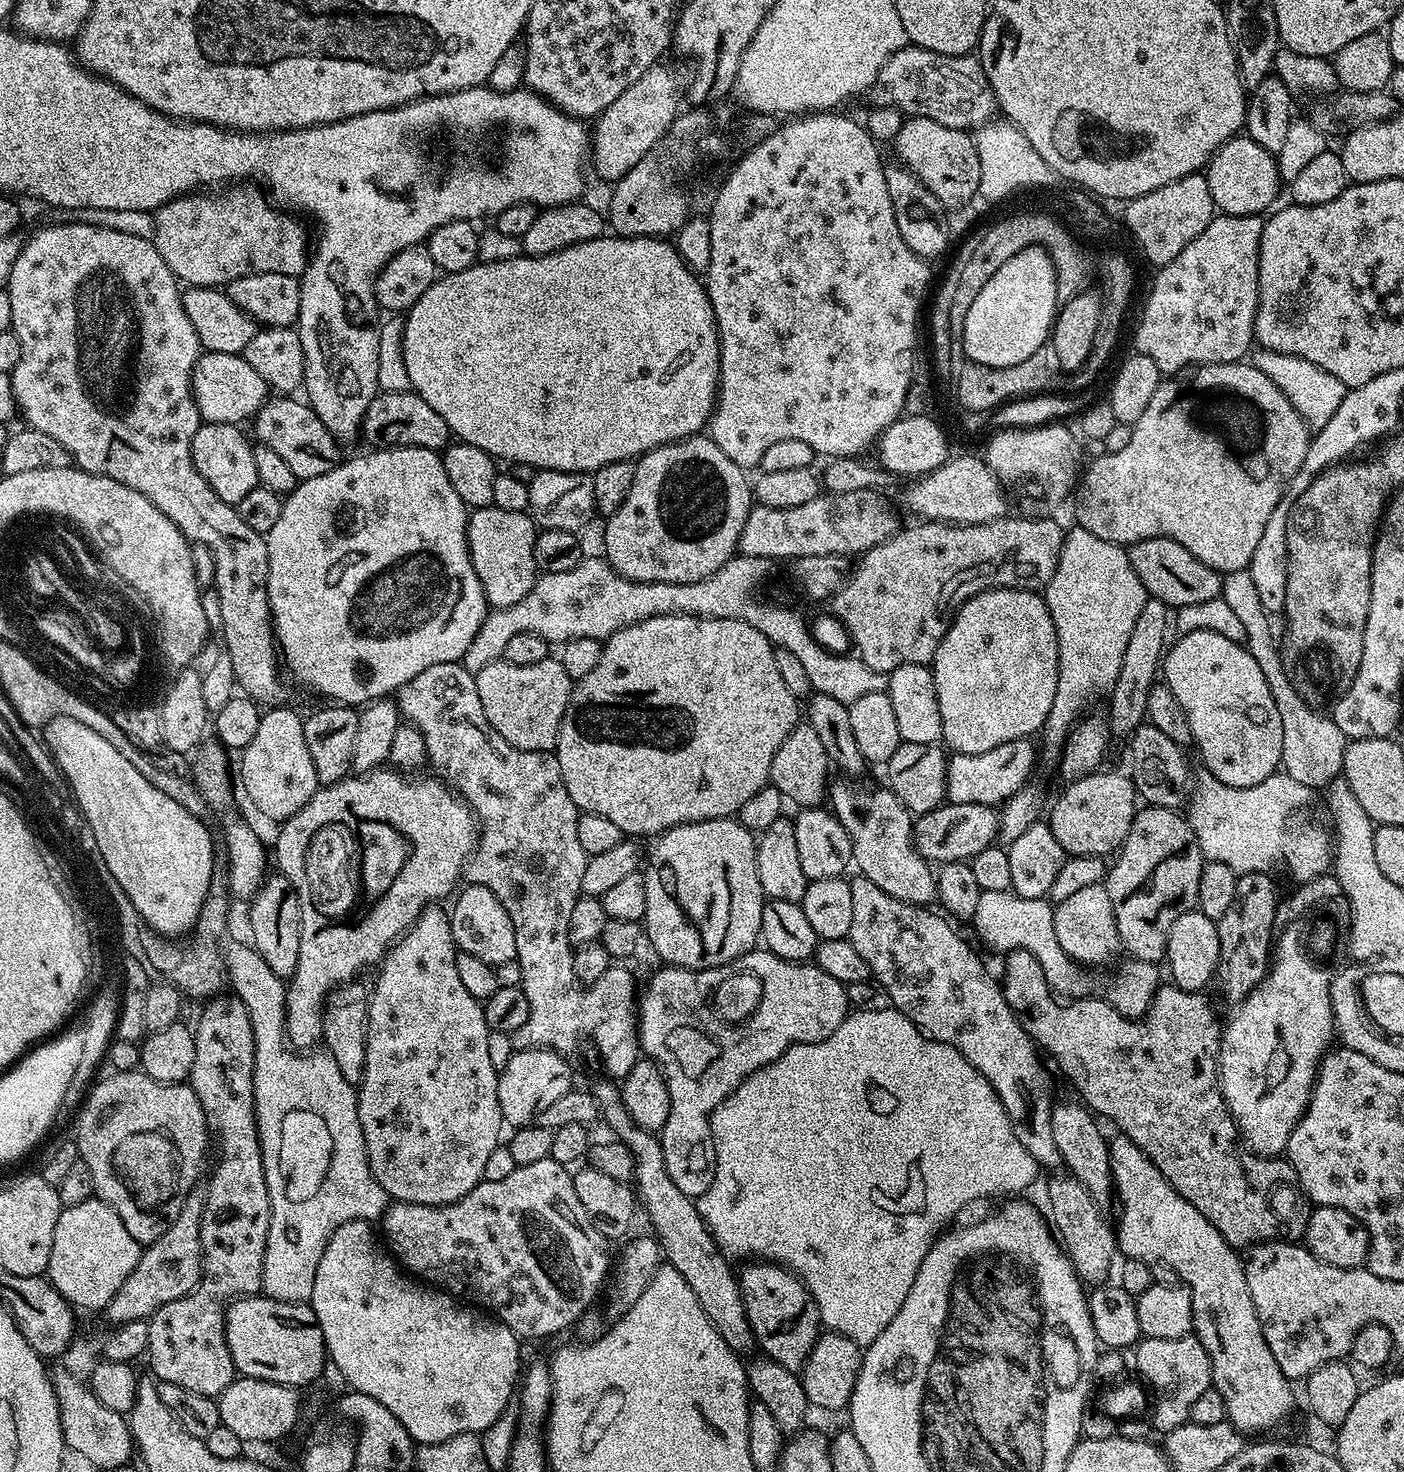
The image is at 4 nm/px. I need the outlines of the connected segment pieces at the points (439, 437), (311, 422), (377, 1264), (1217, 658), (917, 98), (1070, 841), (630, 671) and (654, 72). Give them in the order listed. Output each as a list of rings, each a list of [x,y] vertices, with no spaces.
[[[414,391],[380,392],[375,396],[364,415],[362,436],[372,446],[425,448],[431,452],[440,452],[450,443],[450,433],[442,414],[438,414],[434,406],[430,406]]]
[[[296,398],[265,400],[264,405],[254,417],[257,436],[255,439],[261,444],[270,446],[270,450],[277,452],[288,463],[290,470],[294,470],[299,481],[320,477],[341,463],[341,445],[326,430],[326,426],[322,426],[318,414],[314,414],[311,406],[303,399],[300,399],[301,401],[292,399]]]
[[[351,1220],[338,1226],[338,1230],[334,1230],[330,1242],[326,1242],[322,1262],[318,1262],[318,1274],[314,1274],[314,1290],[310,1306],[316,1315],[316,1324],[324,1335],[326,1356],[331,1367],[333,1364],[344,1375],[344,1380],[348,1383],[347,1387],[351,1391],[370,1394],[370,1398],[382,1402],[382,1406],[386,1406],[386,1410],[390,1410],[390,1414],[394,1414],[394,1418],[398,1418],[398,1422],[402,1422],[402,1426],[406,1426],[406,1430],[412,1435],[413,1441],[417,1445],[441,1443],[446,1439],[454,1438],[455,1435],[467,1432],[483,1434],[503,1414],[507,1404],[514,1399],[518,1381],[522,1376],[521,1341],[516,1333],[511,1332],[500,1320],[475,1307],[465,1306],[461,1301],[449,1296],[447,1292],[405,1274],[401,1265],[385,1251],[382,1244],[382,1249],[380,1249],[380,1244],[376,1241],[372,1228],[373,1225],[366,1220]]]
[[[1219,630],[1186,632],[1179,639],[1163,657],[1162,680],[1164,676],[1163,683],[1178,698],[1178,706],[1182,706],[1186,722],[1190,722],[1192,744],[1204,759],[1203,767],[1227,788],[1258,786],[1258,782],[1275,774],[1282,758],[1282,718],[1278,718],[1278,706],[1274,706],[1274,694],[1266,686],[1262,669],[1243,643],[1235,644]]]
[[[905,46],[899,48],[882,66],[878,78],[870,89],[871,103],[878,108],[897,108],[905,117],[925,116],[934,122],[942,122],[942,126],[975,130],[997,115],[996,95],[984,73],[979,59],[975,55],[947,56],[934,50]]]
[[[1097,770],[1075,781],[1052,804],[1052,813],[1046,823],[1058,838],[1058,846],[1069,857],[1111,857],[1124,847],[1126,834],[1130,834],[1132,819],[1138,807],[1138,795],[1130,775],[1123,772]]]
[[[659,616],[646,622],[638,622],[634,626],[626,626],[604,641],[598,666],[594,666],[594,670],[590,670],[586,678],[575,681],[564,721],[560,723],[560,737],[554,754],[562,770],[562,782],[566,782],[566,790],[570,798],[574,798],[577,808],[593,812],[602,818],[610,818],[610,822],[614,822],[614,826],[618,826],[618,830],[622,830],[625,837],[656,838],[680,824],[735,817],[740,808],[746,806],[747,800],[769,783],[774,754],[778,754],[778,746],[786,742],[786,738],[796,729],[801,719],[802,708],[796,704],[799,704],[798,697],[786,690],[786,682],[782,682],[781,676],[778,675],[776,648],[762,633],[754,630],[754,626],[741,620]]]
[[[657,62],[652,65],[634,86],[627,88],[619,98],[612,103],[606,111],[600,113],[595,121],[596,132],[590,136],[590,164],[596,167],[596,172],[607,182],[615,182],[623,178],[632,167],[650,151],[652,147],[670,130],[675,122],[680,108],[680,96],[682,100],[682,84],[680,80],[668,68],[663,68],[663,63]]]

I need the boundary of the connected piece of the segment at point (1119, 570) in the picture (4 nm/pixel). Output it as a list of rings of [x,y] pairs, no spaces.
[[[1079,526],[1073,529],[1073,532],[1069,531],[1064,537],[1056,572],[1042,592],[1044,601],[1048,603],[1050,618],[1054,622],[1054,630],[1058,634],[1058,690],[1054,690],[1054,706],[1050,706],[1050,714],[1042,729],[1044,744],[1053,754],[1063,749],[1068,735],[1091,709],[1088,707],[1095,700],[1103,701],[1111,692],[1122,668],[1123,654],[1126,653],[1134,622],[1149,598],[1148,591],[1138,580],[1138,574],[1134,572],[1134,566],[1130,564],[1130,558],[1123,547],[1111,544],[1108,541],[1111,539],[1105,538],[1101,533]]]

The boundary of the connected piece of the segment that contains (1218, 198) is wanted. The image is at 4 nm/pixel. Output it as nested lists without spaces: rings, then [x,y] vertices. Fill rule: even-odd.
[[[1246,134],[1233,136],[1212,155],[1206,165],[1206,175],[1215,211],[1225,216],[1258,216],[1267,213],[1277,203],[1276,191],[1282,187],[1275,155],[1258,146],[1258,142]]]

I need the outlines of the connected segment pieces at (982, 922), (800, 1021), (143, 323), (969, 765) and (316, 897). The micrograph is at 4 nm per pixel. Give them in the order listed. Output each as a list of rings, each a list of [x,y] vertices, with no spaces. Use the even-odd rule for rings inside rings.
[[[981,892],[978,898],[978,910],[972,915],[971,927],[976,927],[976,932],[988,944],[1009,944],[1009,949],[1015,950],[1024,948],[1028,952],[1033,952],[1042,966],[1042,970],[1048,979],[1048,986],[1053,993],[1059,994],[1064,998],[1080,998],[1085,995],[1084,976],[1081,965],[1072,960],[1058,946],[1058,938],[1054,934],[1054,918],[1052,917],[1053,905],[1044,900],[1022,900],[1015,892]]]
[[[753,950],[745,952],[738,960],[731,960],[729,964],[723,964],[717,968],[673,968],[671,966],[660,966],[660,969],[648,980],[648,985],[643,985],[642,999],[638,1004],[638,1027],[640,1029],[640,1047],[643,1055],[649,1060],[655,1060],[659,1064],[662,1074],[666,1078],[666,1086],[670,1094],[670,1112],[712,1112],[723,1102],[736,1087],[747,1078],[751,1072],[757,1072],[759,1068],[764,1068],[770,1062],[774,1062],[782,1055],[787,1048],[793,1044],[816,1044],[820,1040],[825,1040],[843,1022],[845,1016],[850,1011],[848,1003],[848,990],[838,978],[830,978],[826,970],[817,968],[812,962],[793,962],[783,960],[767,950]],[[744,976],[753,976],[760,980],[760,1001],[756,1004],[756,1009],[752,1012],[749,1020],[744,1020]]]
[[[65,223],[40,228],[32,237],[28,236],[25,239],[24,247],[18,254],[17,261],[14,262],[6,285],[12,315],[10,330],[16,335],[18,342],[22,342],[22,358],[18,358],[18,366],[14,366],[10,374],[19,415],[22,420],[24,416],[23,423],[27,427],[42,434],[50,434],[54,442],[62,442],[62,446],[66,446],[66,450],[72,455],[72,464],[75,467],[82,469],[83,472],[112,478],[114,482],[122,482],[130,486],[130,490],[138,490],[138,494],[150,498],[150,502],[154,502],[154,506],[158,506],[158,510],[162,510],[162,514],[166,514],[166,518],[170,518],[170,522],[178,526],[178,530],[189,542],[193,545],[207,545],[216,563],[214,593],[216,592],[216,600],[220,603],[220,628],[224,631],[224,644],[228,647],[225,648],[226,655],[234,666],[239,691],[261,706],[275,705],[279,701],[276,699],[284,692],[284,684],[280,681],[282,668],[278,663],[278,645],[274,639],[272,611],[268,605],[268,541],[242,522],[233,505],[222,502],[222,498],[218,498],[218,494],[210,490],[210,482],[206,482],[206,478],[202,478],[202,474],[198,474],[194,466],[192,443],[202,421],[196,400],[192,397],[192,371],[200,360],[202,349],[198,334],[190,320],[186,318],[181,285],[170,270],[170,266],[162,262],[162,254],[158,254],[152,240],[118,233],[117,230],[99,228],[96,225]]]
[[[1031,739],[1002,742],[986,754],[956,754],[946,770],[946,800],[950,804],[1003,805],[1015,792],[1029,783],[1036,764],[1036,748]]]
[[[377,770],[375,772],[349,775],[347,780],[340,780],[336,784],[317,787],[315,794],[310,798],[310,802],[306,802],[306,806],[302,806],[302,810],[298,810],[290,817],[290,819],[283,821],[283,823],[279,825],[280,833],[276,836],[276,856],[274,852],[274,864],[277,864],[277,866],[280,867],[277,868],[279,875],[285,876],[285,878],[294,886],[294,890],[298,894],[298,902],[300,903],[300,945],[298,946],[298,966],[286,984],[286,1022],[284,1023],[286,1039],[289,1045],[295,1046],[297,1049],[308,1050],[321,1043],[324,1034],[324,1005],[328,997],[331,996],[332,993],[340,987],[340,985],[355,981],[357,977],[359,977],[356,975],[358,975],[363,968],[375,969],[377,965],[379,965],[380,961],[387,956],[388,949],[391,948],[409,928],[411,928],[412,923],[414,923],[414,921],[423,914],[425,908],[429,907],[433,902],[444,902],[440,900],[446,899],[448,895],[451,897],[453,893],[457,891],[458,885],[461,883],[464,875],[464,865],[467,864],[473,852],[476,851],[478,843],[478,821],[475,812],[473,812],[472,809],[469,808],[468,803],[464,801],[464,797],[461,796],[459,792],[449,788],[448,785],[439,778],[431,778],[432,780],[416,779],[420,778],[409,778],[407,775],[401,774],[396,770]]]

